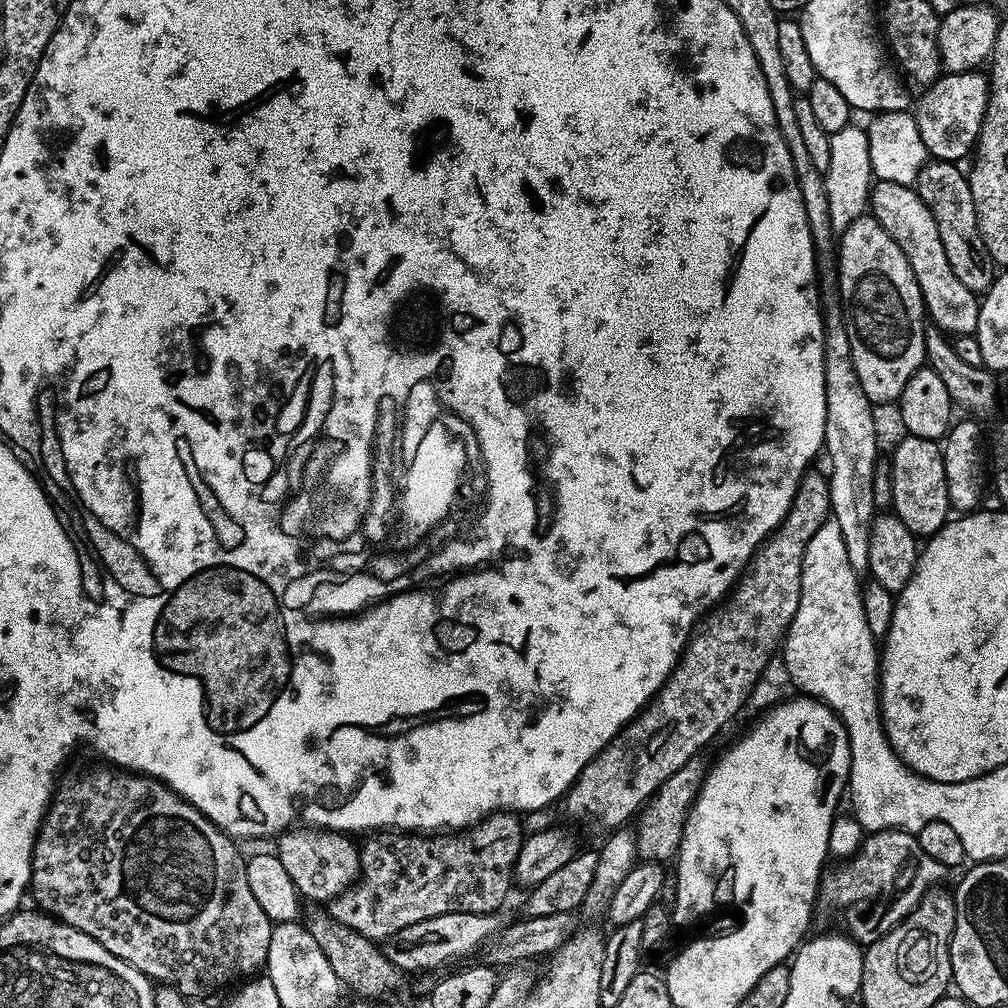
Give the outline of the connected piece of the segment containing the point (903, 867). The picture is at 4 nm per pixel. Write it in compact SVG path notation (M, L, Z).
M899 828L865 835L860 851L837 864L840 865L821 879L818 904L826 911L833 912L848 927L845 928L847 935L861 946L870 945L878 938L885 936L890 929L897 928L916 909L920 899L935 885L932 883L946 872L942 865L936 864L934 858L926 854L926 850L922 850L922 846L913 833L901 832Z

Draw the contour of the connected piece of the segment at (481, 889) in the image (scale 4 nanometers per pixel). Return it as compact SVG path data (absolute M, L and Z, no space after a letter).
M509 811L494 812L485 820L455 834L436 834L431 838L424 834L369 835L365 839L368 841L359 845L360 875L356 883L330 901L326 912L342 926L375 942L387 941L400 930L414 926L414 922L422 922L438 914L496 912L508 896L508 887L513 887L516 859L526 839L520 820L519 815Z

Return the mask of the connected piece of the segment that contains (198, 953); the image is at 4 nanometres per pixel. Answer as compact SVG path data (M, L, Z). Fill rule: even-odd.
M100 766L93 776L84 776L81 780L72 780L69 784L61 783L54 793L54 799L48 814L40 825L40 833L36 836L36 845L32 851L32 882L30 896L37 900L39 907L47 915L55 916L71 928L94 938L110 954L122 958L130 966L138 969L143 976L151 978L164 986L177 988L185 998L208 998L211 992L224 988L227 984L235 985L265 967L268 962L270 938L273 923L262 914L262 906L254 894L250 894L250 882L246 882L246 860L236 847L237 841L226 835L218 825L210 822L208 816L202 815L190 802L186 802L176 792L154 780L150 776L133 774L127 770L117 770L112 766Z

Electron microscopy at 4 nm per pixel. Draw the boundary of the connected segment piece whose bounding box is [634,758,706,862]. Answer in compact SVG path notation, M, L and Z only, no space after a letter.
M697 758L686 762L682 770L670 774L670 778L662 782L660 791L640 809L638 819L634 824L634 831L636 833L636 855L641 861L668 862L668 859L671 861L679 853L688 812L701 786L704 785L706 764L702 761L703 759Z

